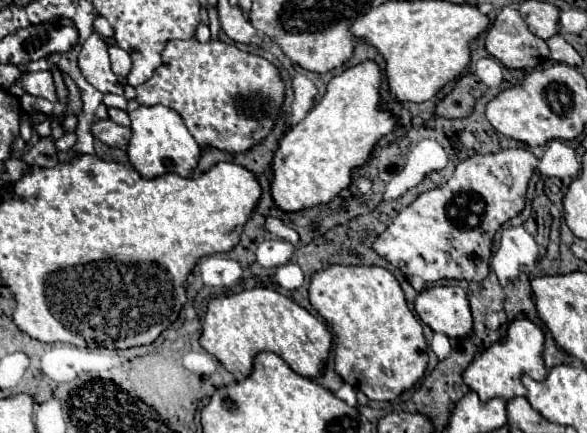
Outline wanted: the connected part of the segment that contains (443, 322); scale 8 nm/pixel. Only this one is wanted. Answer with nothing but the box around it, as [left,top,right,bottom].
[415,287,473,337]

